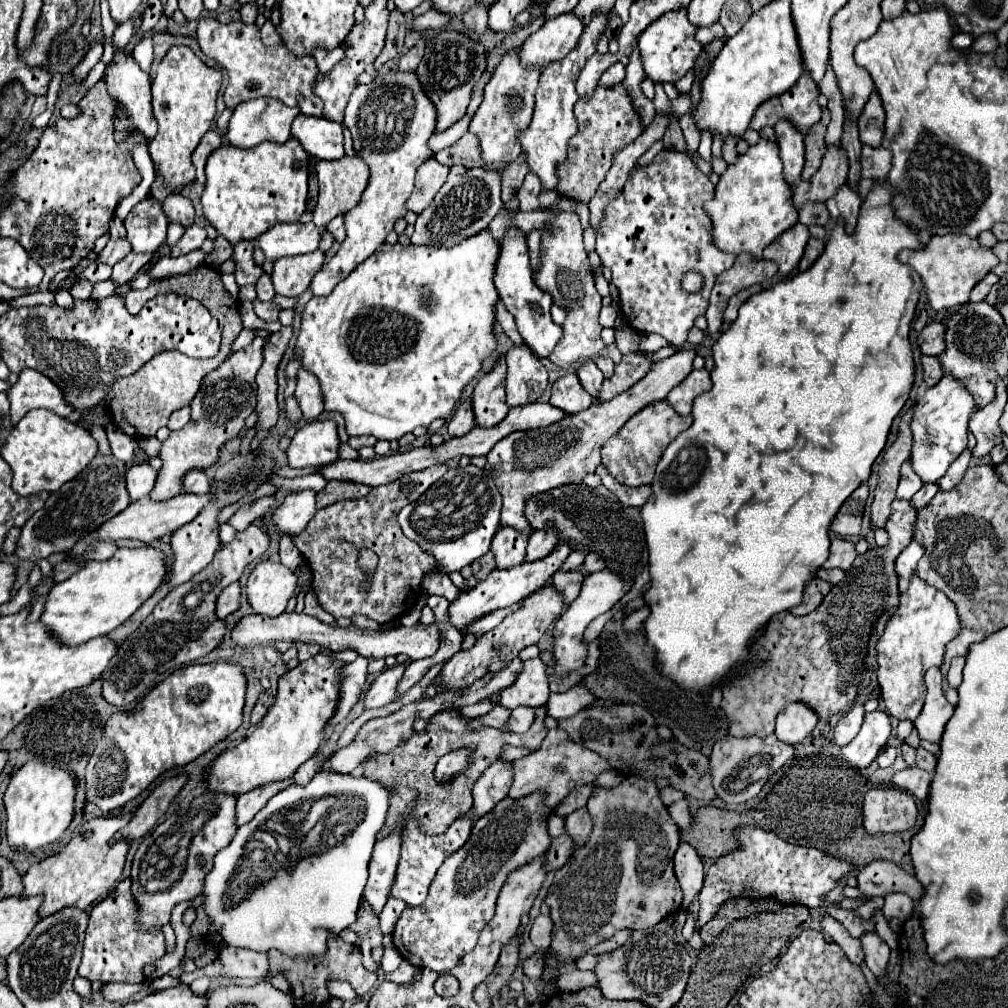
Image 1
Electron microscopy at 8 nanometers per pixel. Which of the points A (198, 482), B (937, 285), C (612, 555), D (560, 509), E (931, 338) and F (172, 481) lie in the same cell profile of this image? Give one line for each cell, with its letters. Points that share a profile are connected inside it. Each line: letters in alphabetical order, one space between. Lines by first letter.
A
B
C D
E
F

